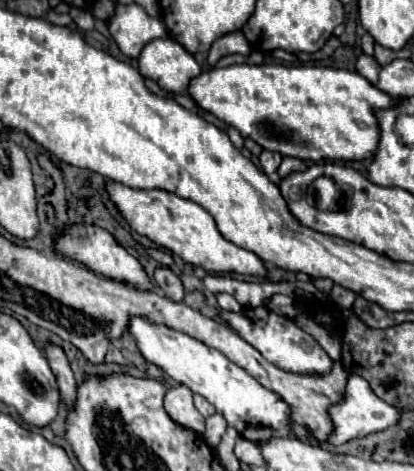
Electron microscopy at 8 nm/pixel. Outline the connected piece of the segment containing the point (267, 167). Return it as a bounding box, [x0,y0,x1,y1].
[260,151,282,175]

